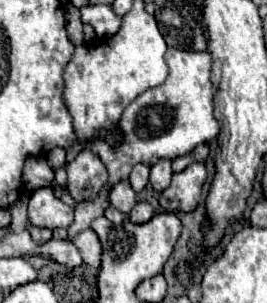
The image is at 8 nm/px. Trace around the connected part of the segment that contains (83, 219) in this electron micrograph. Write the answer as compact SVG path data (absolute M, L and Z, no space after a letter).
M170 48L166 54L166 62L170 66L170 74L164 84L146 90L140 98L136 98L122 114L122 130L124 130L124 140L118 148L108 148L106 142L86 142L80 144L76 142L70 150L66 150L66 160L70 162L76 158L76 154L84 148L90 148L94 154L100 156L104 166L108 168L108 186L102 190L100 198L96 202L80 202L74 210L76 218L74 224L68 228L68 242L72 242L80 232L90 228L90 222L98 216L104 214L108 208L108 190L126 178L132 170L134 164L138 162L148 162L150 166L156 164L160 158L178 158L188 152L192 152L198 144L206 144L212 138L218 136L218 124L212 114L212 96L216 88L210 82L210 66L212 66L212 56L208 50L204 52L192 52L192 50L178 50Z

